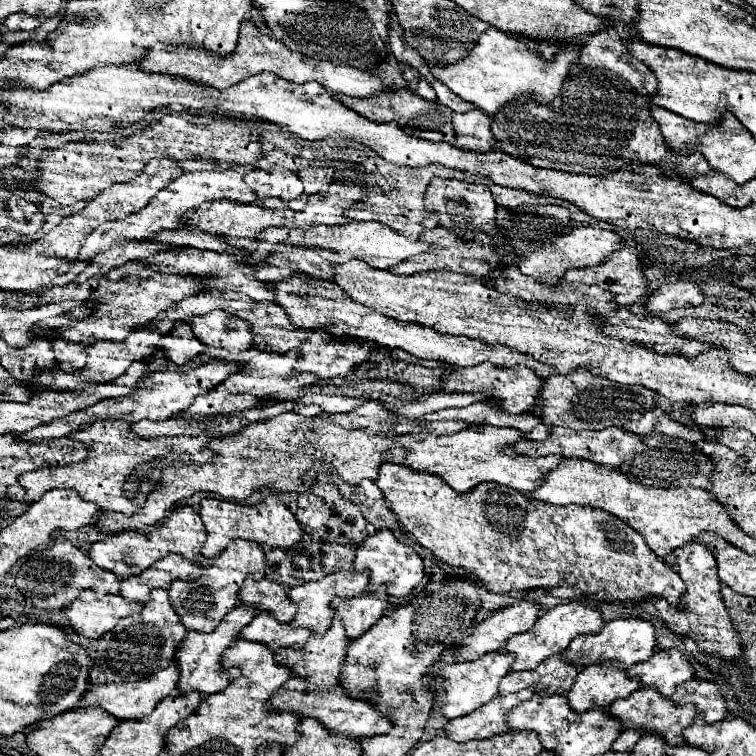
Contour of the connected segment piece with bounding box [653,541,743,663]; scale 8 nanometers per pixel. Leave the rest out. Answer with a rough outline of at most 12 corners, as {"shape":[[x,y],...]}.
{"shape":[[679,547],[683,609],[653,599],[673,633],[727,663],[743,641],[721,597],[715,557]]}

